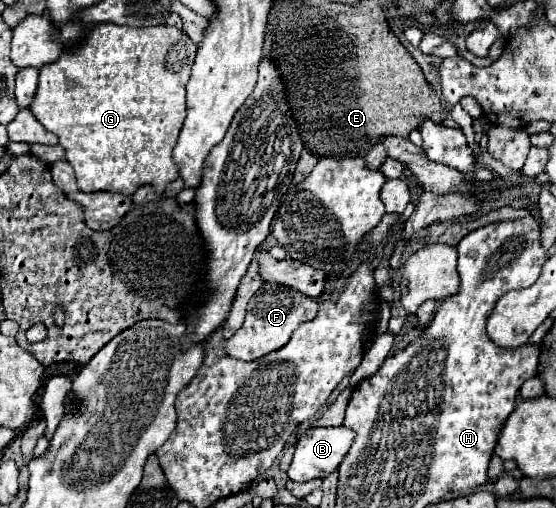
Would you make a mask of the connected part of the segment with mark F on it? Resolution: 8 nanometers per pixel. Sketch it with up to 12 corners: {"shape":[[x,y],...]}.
{"shape":[[277,283],[251,297],[225,353],[255,361],[289,343],[317,301]]}

